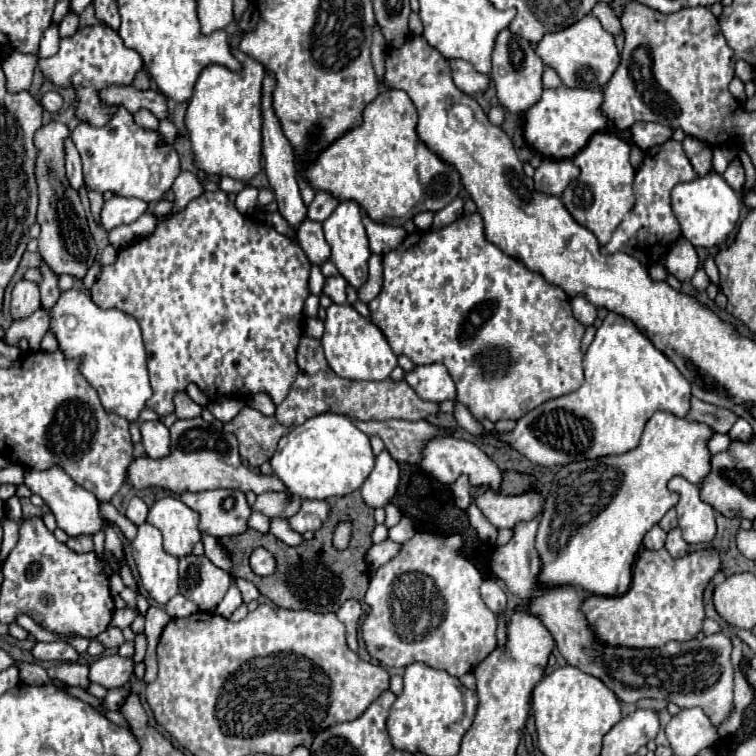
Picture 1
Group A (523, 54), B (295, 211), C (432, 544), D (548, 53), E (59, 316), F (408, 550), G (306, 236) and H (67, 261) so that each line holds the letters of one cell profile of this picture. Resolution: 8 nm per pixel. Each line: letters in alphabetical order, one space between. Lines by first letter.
A
B
C F
D
E
G
H

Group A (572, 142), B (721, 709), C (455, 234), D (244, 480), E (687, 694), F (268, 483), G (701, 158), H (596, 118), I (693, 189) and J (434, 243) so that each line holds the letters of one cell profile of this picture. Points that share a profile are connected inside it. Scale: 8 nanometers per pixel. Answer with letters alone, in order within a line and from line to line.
A H
B E
C J
D F
G
I

